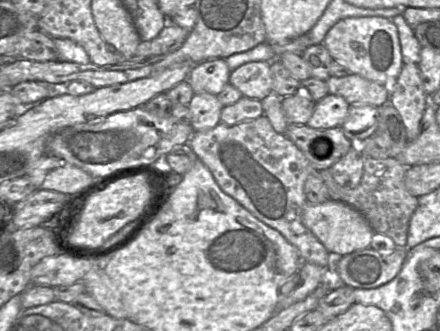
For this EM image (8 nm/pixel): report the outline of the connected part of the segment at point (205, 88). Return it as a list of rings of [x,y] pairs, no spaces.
[[[213,58],[194,65],[187,78],[195,94],[218,95],[229,83],[231,70],[225,59]]]

